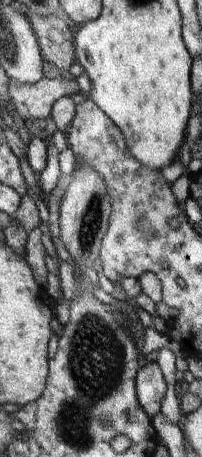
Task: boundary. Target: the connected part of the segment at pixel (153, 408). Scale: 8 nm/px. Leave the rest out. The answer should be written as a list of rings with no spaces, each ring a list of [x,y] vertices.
[[[142,362],[135,379],[135,395],[139,407],[149,415],[155,417],[160,411],[167,391],[166,381],[158,363]]]

